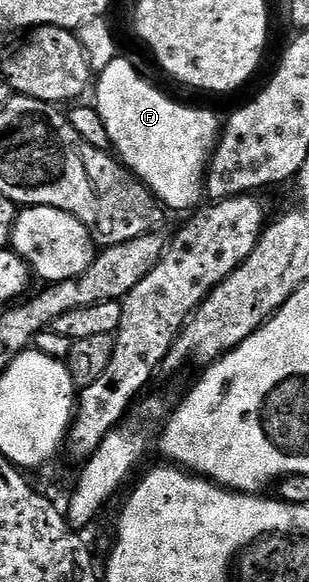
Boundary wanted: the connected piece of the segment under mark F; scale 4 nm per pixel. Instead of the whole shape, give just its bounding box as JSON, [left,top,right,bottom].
[96,59,220,213]

